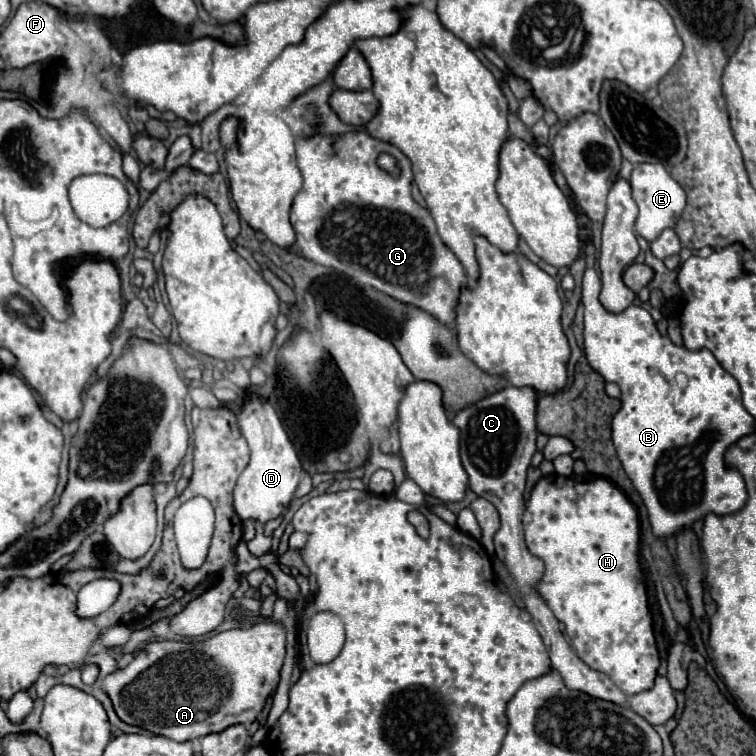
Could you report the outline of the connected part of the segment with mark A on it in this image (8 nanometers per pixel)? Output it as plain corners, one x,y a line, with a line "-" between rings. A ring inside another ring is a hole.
260,618
250,628
218,632
204,642
150,642
126,668
108,674
102,688
122,722
188,742
240,724
244,716
244,724
252,724
266,706
266,698
276,694
284,658
284,626

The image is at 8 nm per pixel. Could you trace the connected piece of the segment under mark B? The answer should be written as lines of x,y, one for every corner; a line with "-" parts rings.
584,242
586,272
582,284
584,304
583,351
588,364
604,376
606,382
616,382
622,390
622,406
612,420
612,442
624,472
640,492
648,508
650,526
656,536
670,536
682,528
690,528
694,520
708,512
718,516
732,514
746,504
746,488
740,472
724,466
724,452
738,438
754,430
754,418
742,406
738,382
718,364
710,350
690,352
676,346
670,338
660,336
652,316
642,306
628,306
620,314
604,310
598,300
600,276
594,270
594,246

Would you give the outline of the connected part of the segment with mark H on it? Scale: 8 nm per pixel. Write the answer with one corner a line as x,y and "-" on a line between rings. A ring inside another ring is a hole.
560,474
542,476
530,492
522,522
530,554
538,556
546,566
544,576
538,582
538,592
554,612
556,620
566,626
570,644
580,660
590,668
604,672
628,696
652,688
658,676
660,658
646,588
638,568
638,514
624,492
604,478
576,482

